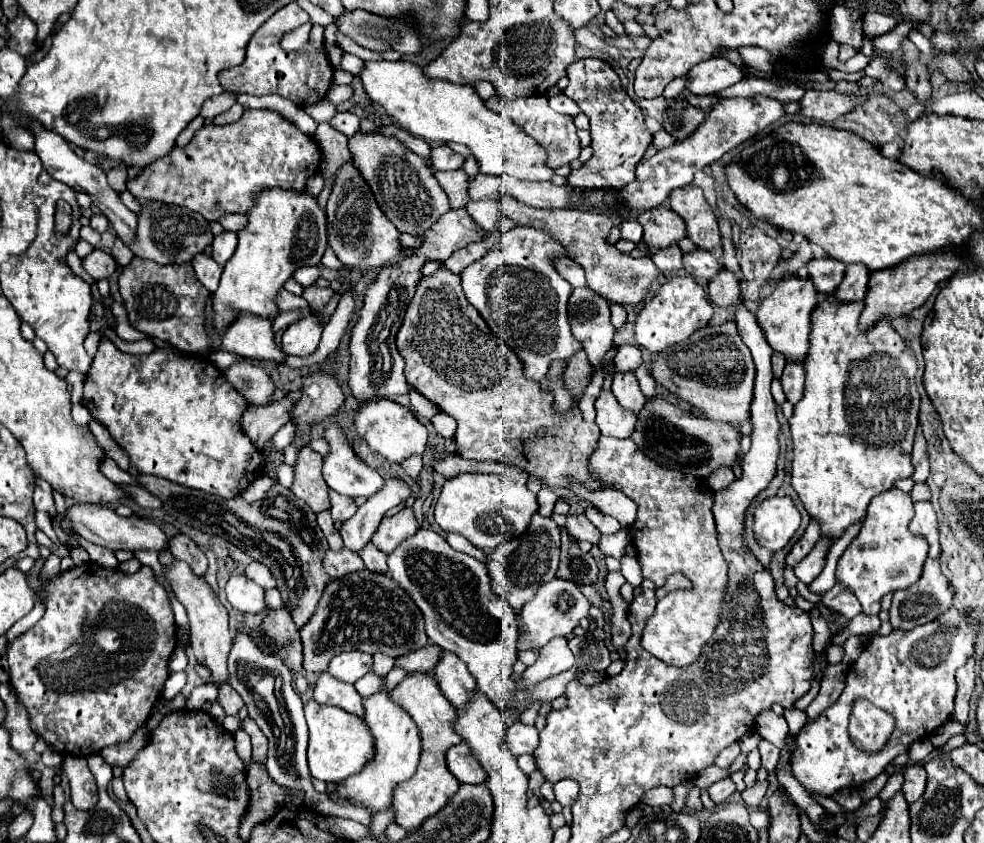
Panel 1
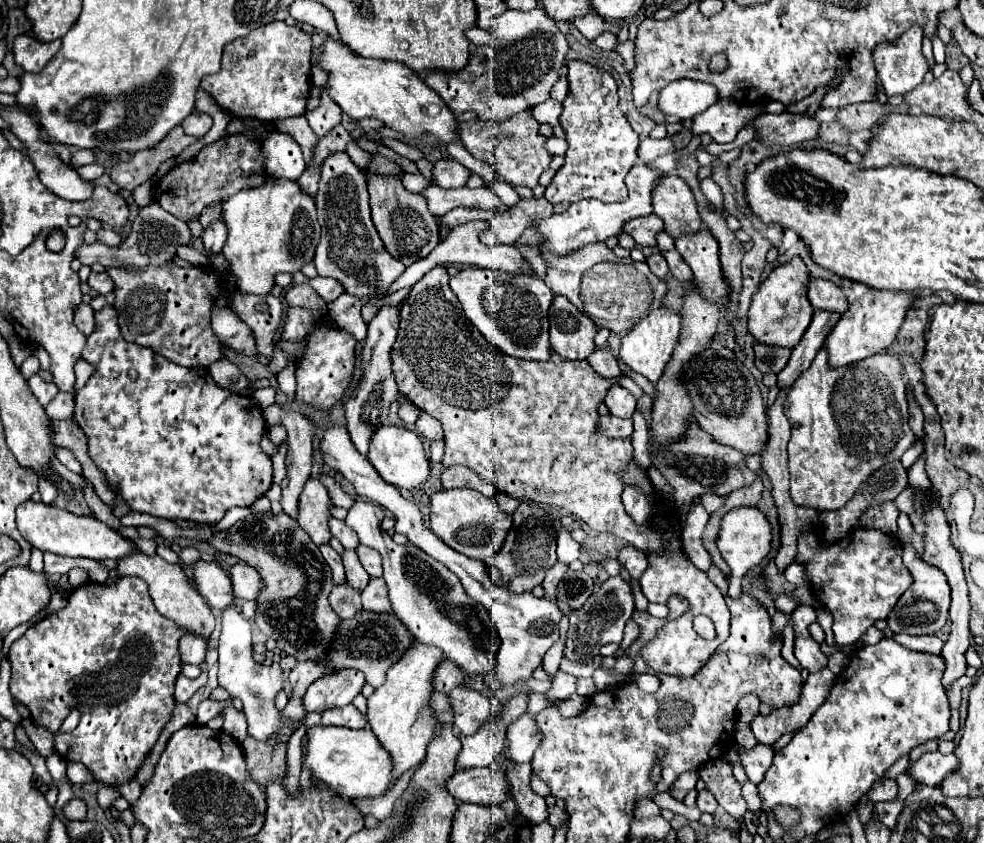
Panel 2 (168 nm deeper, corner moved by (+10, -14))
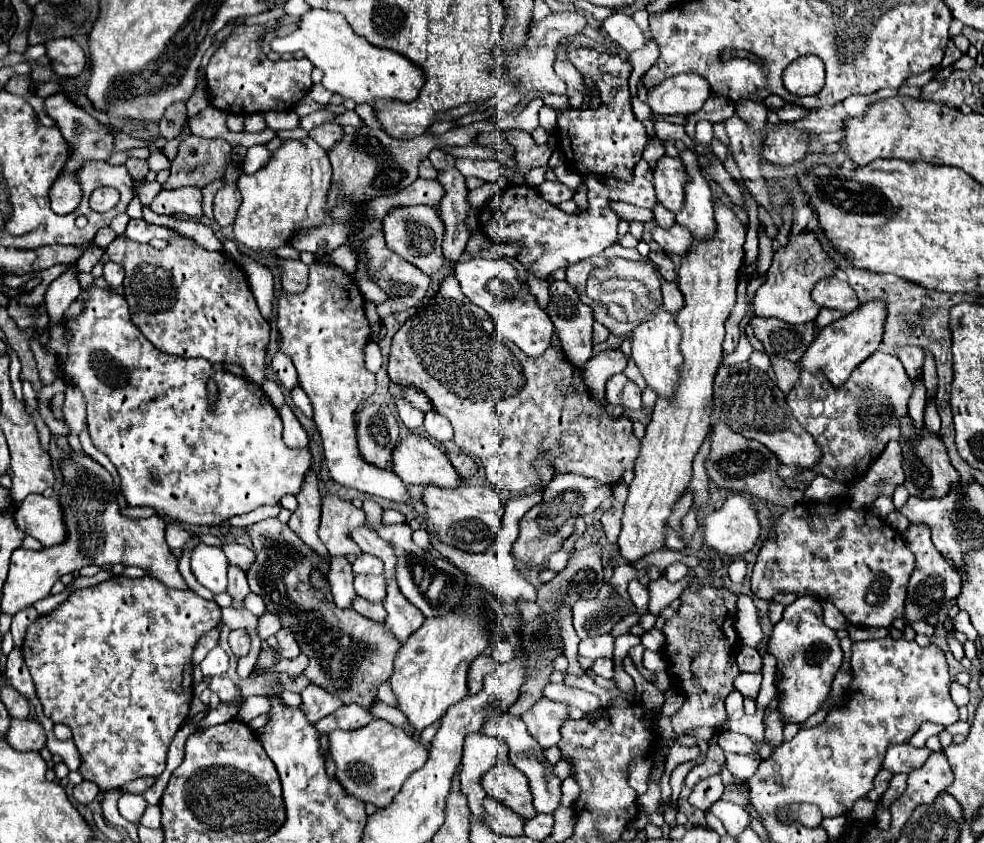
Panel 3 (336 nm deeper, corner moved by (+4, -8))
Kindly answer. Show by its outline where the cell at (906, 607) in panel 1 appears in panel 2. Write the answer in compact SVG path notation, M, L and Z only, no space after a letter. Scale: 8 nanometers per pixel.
M907 540L903 542L903 564L907 566L907 570L913 576L913 584L909 586L909 590L897 600L895 608L891 610L887 622L889 628L897 634L897 632L905 632L911 636L921 636L921 634L937 634L947 618L949 618L949 604L951 604L951 588L947 584L945 574L935 568L929 566L927 562L923 562L917 554L917 550L913 548L913 544Z

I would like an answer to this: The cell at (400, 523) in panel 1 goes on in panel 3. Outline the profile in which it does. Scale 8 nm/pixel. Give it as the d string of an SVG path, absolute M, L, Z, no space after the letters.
M363 552L363 554L357 556L353 570L357 574L383 574L383 562L381 562L381 558Z

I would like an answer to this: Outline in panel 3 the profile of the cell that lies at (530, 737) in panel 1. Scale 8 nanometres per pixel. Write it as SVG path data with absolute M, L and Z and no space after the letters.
M541 698L533 708L529 708L523 716L523 722L527 724L529 734L543 746L551 748L559 742L561 734L561 718L567 718L567 708L561 702L553 702L547 698Z

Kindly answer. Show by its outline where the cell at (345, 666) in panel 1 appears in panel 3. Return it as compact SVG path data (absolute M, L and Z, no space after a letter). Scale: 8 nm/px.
M309 684L301 692L301 698L303 698L303 712L311 724L315 724L325 714L335 712L343 704L337 696L329 694L327 690L323 690L323 686L317 686L317 684Z

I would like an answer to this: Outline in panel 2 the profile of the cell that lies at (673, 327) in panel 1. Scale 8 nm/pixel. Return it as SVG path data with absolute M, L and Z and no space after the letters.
M657 308L649 316L645 316L633 330L629 330L623 336L619 358L631 370L643 374L647 380L651 380L651 384L655 384L661 378L661 374L663 374L671 354L673 354L673 348L677 346L679 330L681 330L681 318L675 312L667 310L667 308Z

